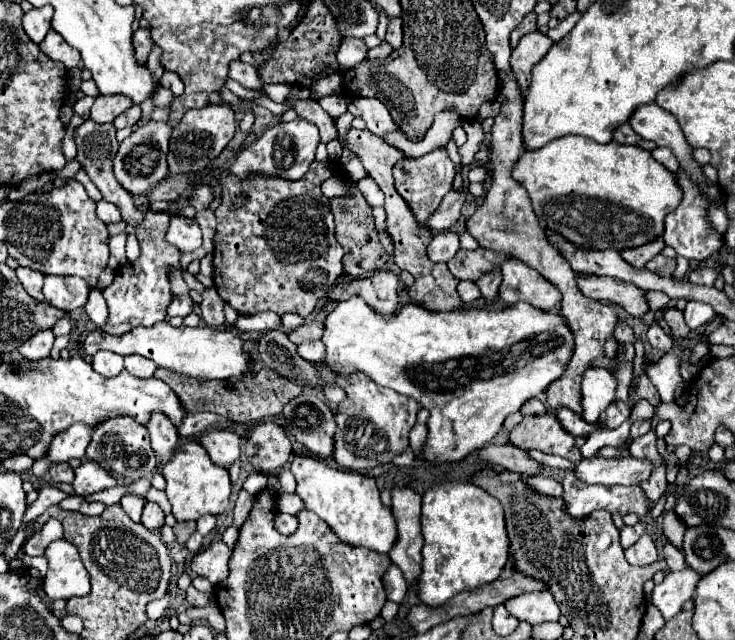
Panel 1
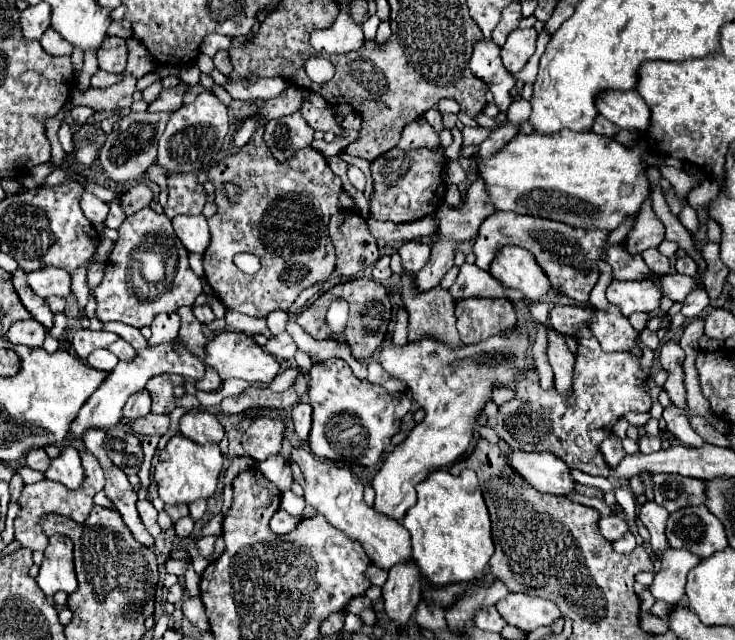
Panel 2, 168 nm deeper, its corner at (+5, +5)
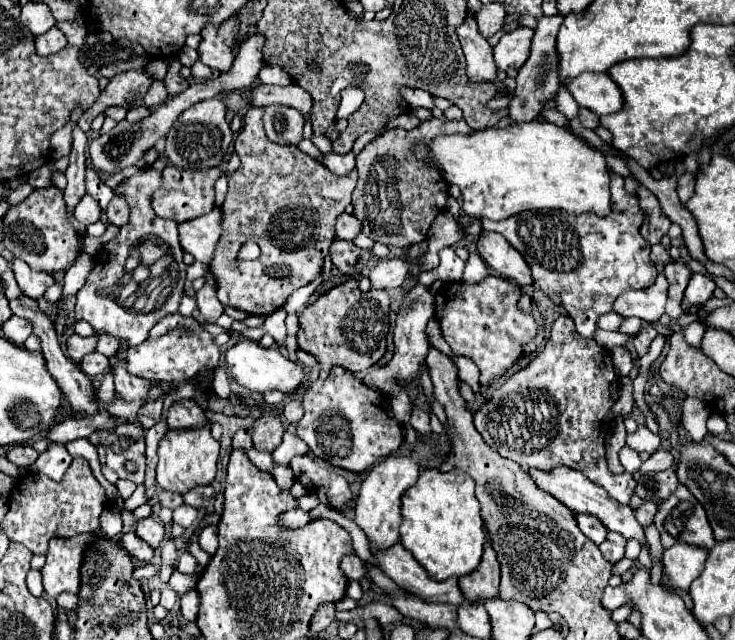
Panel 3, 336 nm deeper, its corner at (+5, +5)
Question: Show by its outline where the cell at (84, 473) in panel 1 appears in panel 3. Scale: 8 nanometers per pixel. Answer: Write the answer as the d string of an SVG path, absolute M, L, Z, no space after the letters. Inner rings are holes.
M54 443L54 445L48 447L46 453L42 453L36 459L32 469L42 473L42 475L48 475L54 481L62 481L62 477L64 477L66 469L70 467L70 463L72 463L72 455L66 451L66 447L60 445L60 443Z

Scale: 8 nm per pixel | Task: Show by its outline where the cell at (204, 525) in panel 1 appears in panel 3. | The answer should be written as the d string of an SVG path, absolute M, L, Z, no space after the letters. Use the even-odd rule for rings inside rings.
M204 485L204 487L196 487L196 489L192 489L192 491L188 491L186 495L184 495L184 503L186 505L190 505L190 507L202 507L208 499L212 499L214 497L214 487L212 485Z

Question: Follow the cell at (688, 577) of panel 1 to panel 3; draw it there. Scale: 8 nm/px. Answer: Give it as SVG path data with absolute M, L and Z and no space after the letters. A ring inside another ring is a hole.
M676 543L664 551L664 575L662 589L674 593L676 589L688 591L690 583L702 573L708 551L688 543Z

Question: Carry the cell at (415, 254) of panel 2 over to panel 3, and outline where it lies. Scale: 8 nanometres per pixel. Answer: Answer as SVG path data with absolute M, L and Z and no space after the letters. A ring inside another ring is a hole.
M384 259L370 271L372 289L396 289L404 283L406 275L410 271L410 259Z

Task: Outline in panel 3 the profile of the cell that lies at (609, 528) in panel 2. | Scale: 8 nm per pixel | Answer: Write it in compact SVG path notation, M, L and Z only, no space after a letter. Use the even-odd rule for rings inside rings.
M576 515L576 521L578 521L578 527L582 529L582 533L592 539L594 543L602 543L602 539L606 539L608 531L606 527L602 527L602 523L598 523L598 519L590 517L590 515Z

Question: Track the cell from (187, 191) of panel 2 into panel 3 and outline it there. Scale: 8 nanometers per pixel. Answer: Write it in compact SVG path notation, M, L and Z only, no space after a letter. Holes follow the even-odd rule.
M166 167L162 175L162 187L152 197L154 211L164 219L174 219L176 223L196 219L204 213L210 213L214 207L214 181L222 175L218 167L206 171L184 171L178 167Z

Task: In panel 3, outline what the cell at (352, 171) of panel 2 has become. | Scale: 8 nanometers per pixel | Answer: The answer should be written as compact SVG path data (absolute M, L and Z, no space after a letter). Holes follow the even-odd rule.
M332 153L332 155L326 155L322 163L336 175L348 175L350 171L356 169L356 159L354 159L352 153L348 153L348 155Z

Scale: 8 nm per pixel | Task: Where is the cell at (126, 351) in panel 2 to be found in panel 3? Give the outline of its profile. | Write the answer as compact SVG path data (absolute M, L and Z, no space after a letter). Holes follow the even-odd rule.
M100 335L100 337L98 337L96 351L100 351L100 353L106 355L106 357L114 355L114 351L116 351L116 339L110 337L110 335Z

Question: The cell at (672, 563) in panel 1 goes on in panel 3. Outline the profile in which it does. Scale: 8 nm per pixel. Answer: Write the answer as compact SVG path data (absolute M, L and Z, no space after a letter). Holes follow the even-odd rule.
M644 501L644 503L636 509L636 519L638 519L638 523L640 523L642 527L652 525L652 523L654 523L654 515L656 515L656 511L658 511L658 507L656 507L654 503Z

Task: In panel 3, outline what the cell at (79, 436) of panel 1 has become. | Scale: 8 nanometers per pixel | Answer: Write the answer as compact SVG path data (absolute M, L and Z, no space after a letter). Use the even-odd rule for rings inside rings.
M178 327L168 331L162 337L146 339L138 347L130 347L126 357L126 367L132 375L144 377L144 379L184 383L186 379L194 377L202 369L214 369L218 361L220 361L220 349L214 345L214 337L208 331L204 331L202 327L198 329Z

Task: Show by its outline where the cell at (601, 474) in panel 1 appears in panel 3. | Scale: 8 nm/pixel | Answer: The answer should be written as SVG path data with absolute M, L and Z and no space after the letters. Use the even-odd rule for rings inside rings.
M656 451L648 457L648 461L642 463L640 471L646 473L646 471L666 471L666 469L672 469L676 465L676 459L670 451Z

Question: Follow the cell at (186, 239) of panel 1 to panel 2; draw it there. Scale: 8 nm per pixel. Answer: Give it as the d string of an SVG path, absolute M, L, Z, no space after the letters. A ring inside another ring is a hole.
M178 215L172 219L172 223L174 223L174 231L178 239L190 253L202 255L206 251L210 241L210 231L208 231L208 223L204 215L198 215L198 217Z

